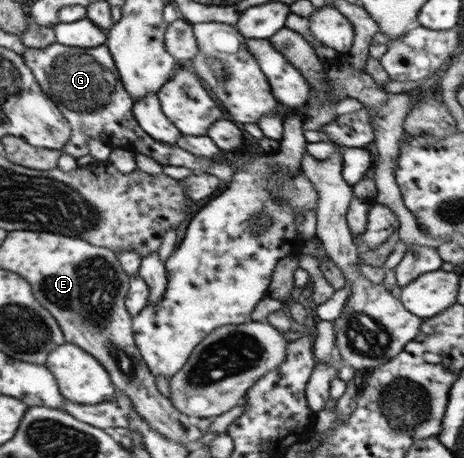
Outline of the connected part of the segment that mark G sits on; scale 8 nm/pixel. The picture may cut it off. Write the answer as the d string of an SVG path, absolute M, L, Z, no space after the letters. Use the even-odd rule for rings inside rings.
M54 42L42 49L26 47L22 56L39 87L50 96L62 116L69 122L71 141L63 147L65 158L78 159L88 155L87 141L100 140L110 148L123 148L129 152L152 157L160 165L178 165L192 171L215 176L227 185L234 179L235 167L225 161L212 161L196 157L181 147L150 137L133 115L133 99L124 89L112 55L105 44L92 49L70 47Z

